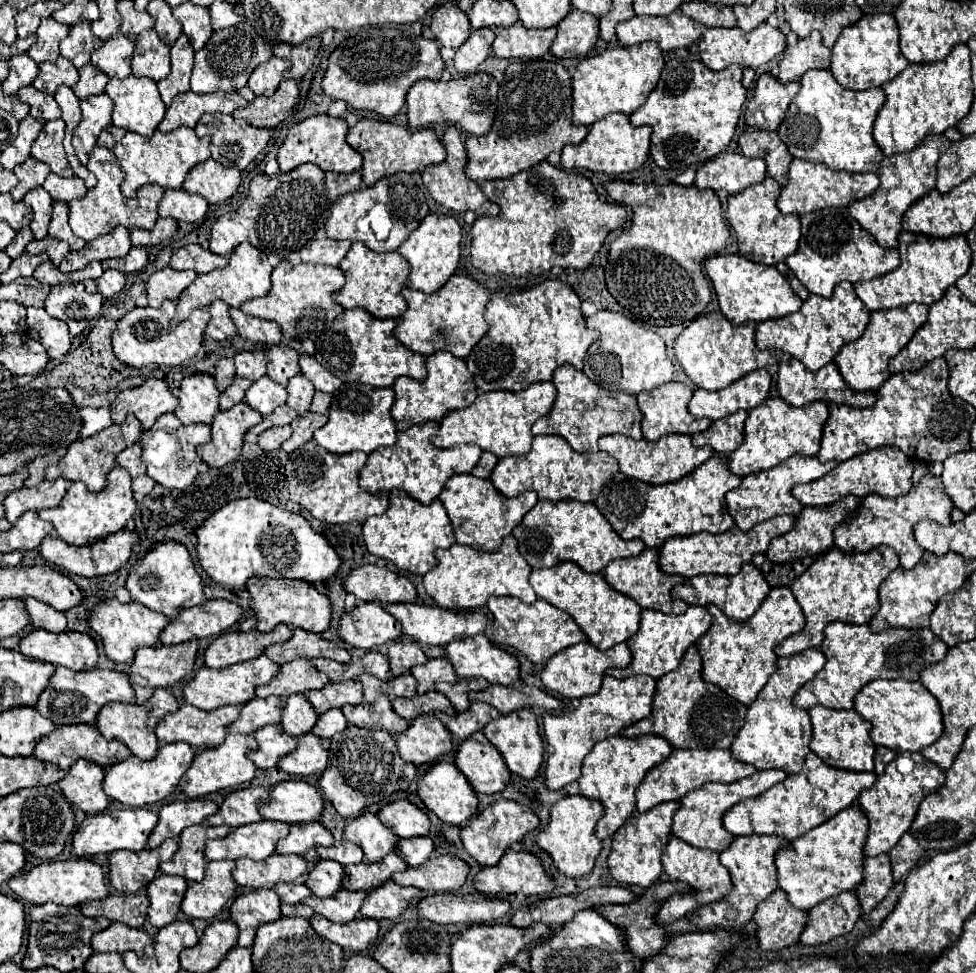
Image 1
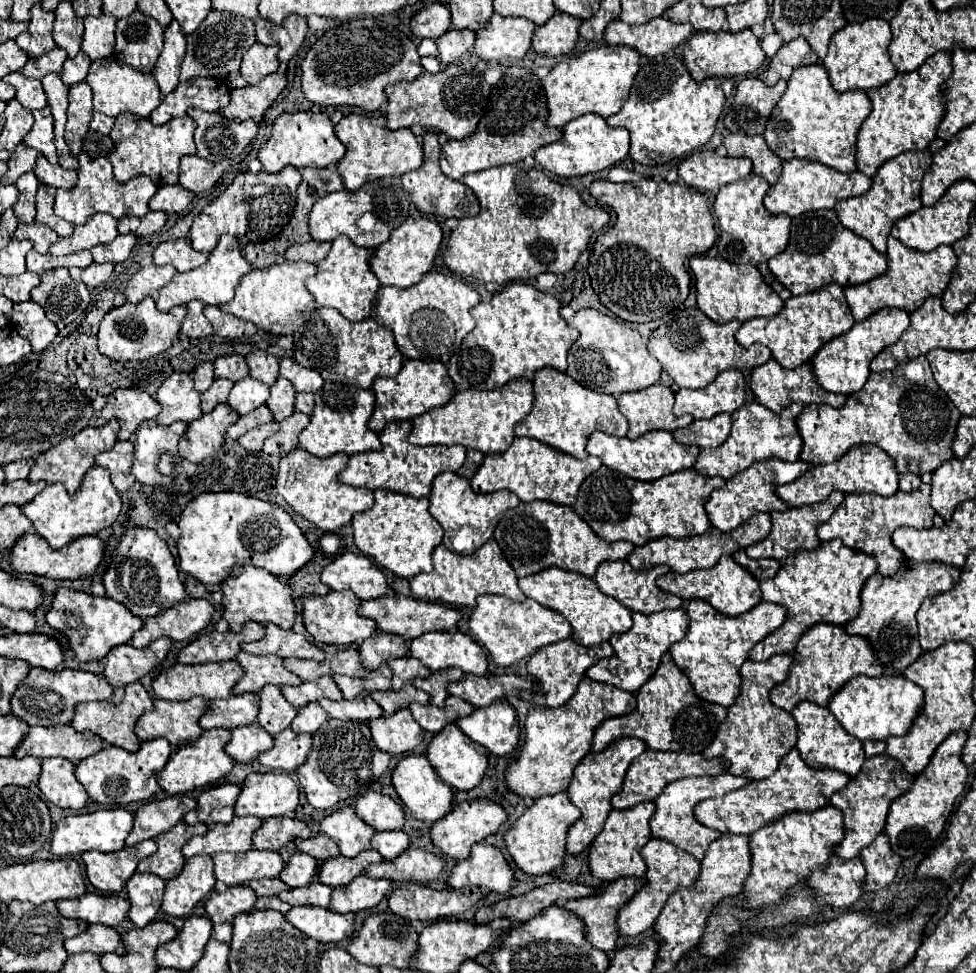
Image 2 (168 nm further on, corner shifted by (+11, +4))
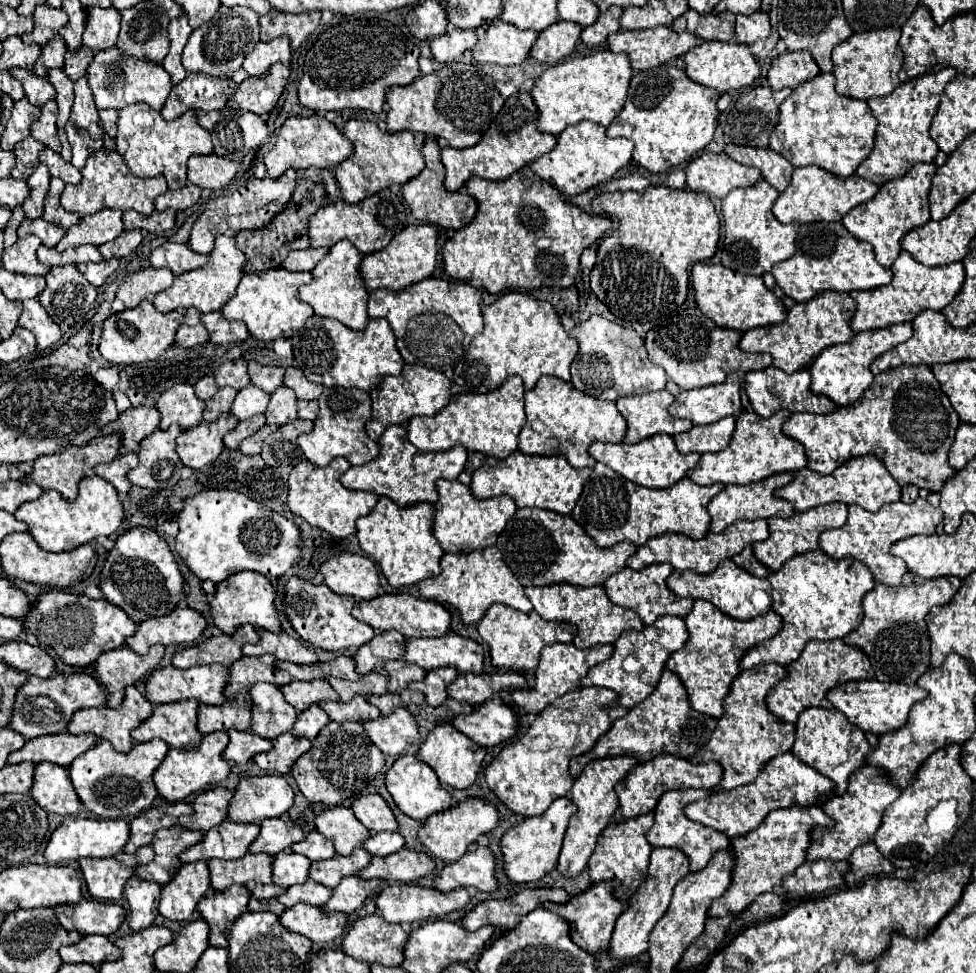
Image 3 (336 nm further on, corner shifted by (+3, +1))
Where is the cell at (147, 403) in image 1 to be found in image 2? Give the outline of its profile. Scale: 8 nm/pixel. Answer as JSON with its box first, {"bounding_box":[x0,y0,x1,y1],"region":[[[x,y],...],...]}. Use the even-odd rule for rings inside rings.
{"bounding_box":[96,389,160,439],"region":[[[116,389],[108,395],[96,425],[106,425],[112,417],[120,419],[118,439],[130,439],[144,419],[156,419],[160,413],[158,401],[142,389]]]}

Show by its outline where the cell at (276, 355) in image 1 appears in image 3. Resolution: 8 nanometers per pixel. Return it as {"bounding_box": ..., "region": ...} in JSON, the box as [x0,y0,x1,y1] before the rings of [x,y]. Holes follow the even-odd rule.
{"bounding_box":[248,362,284,394],"region":[[[248,362],[248,376],[250,382],[264,390],[266,394],[272,394],[276,388],[282,386],[282,378],[284,378],[284,368],[280,366],[262,366],[258,362]]]}

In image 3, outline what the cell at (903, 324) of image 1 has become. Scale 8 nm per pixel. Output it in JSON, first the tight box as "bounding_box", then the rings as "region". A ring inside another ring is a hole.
{"bounding_box":[810,324,912,406],"region":[[[894,324],[882,330],[870,330],[870,332],[858,332],[850,338],[850,342],[830,346],[818,354],[818,358],[810,366],[812,374],[812,392],[828,396],[836,406],[846,406],[856,402],[864,390],[872,384],[872,372],[870,362],[878,358],[882,352],[894,348],[896,344],[906,342],[912,336],[912,324]]]}

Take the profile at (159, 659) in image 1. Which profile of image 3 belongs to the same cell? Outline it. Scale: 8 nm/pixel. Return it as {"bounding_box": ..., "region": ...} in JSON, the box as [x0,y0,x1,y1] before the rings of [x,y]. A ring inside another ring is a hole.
{"bounding_box":[96,646,164,708],"region":[[[128,646],[108,650],[96,660],[96,678],[106,686],[106,706],[116,708],[124,698],[124,688],[136,684],[146,674],[150,674],[164,656],[164,646],[152,646],[148,654],[138,656]]]}

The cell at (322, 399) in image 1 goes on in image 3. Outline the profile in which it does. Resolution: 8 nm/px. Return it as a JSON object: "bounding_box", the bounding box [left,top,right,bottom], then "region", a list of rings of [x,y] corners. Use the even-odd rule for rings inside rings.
{"bounding_box":[298,400,318,420],"region":[[[298,400],[298,418],[302,420],[316,420],[318,416],[318,400]]]}

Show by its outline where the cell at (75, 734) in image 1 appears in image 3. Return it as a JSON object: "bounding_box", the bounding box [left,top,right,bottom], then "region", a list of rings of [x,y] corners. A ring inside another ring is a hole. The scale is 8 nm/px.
{"bounding_box":[8,734,96,768],"region":[[[50,734],[50,736],[38,736],[34,740],[28,740],[22,750],[16,750],[14,754],[10,754],[8,764],[20,764],[20,762],[52,762],[58,766],[68,768],[70,762],[74,758],[78,758],[80,754],[84,754],[86,750],[90,750],[96,744],[96,736],[94,734]]]}

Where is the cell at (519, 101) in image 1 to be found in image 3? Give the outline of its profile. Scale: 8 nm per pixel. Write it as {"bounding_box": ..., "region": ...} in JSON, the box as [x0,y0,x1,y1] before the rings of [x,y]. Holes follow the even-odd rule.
{"bounding_box":[440,92,556,192],"region":[[[518,92],[512,98],[508,98],[504,108],[498,114],[498,128],[494,120],[488,132],[482,136],[482,140],[476,146],[464,148],[464,150],[456,150],[456,148],[440,150],[440,158],[446,168],[444,188],[450,192],[456,192],[472,176],[480,176],[484,180],[504,180],[516,170],[520,170],[522,166],[550,152],[556,146],[556,136],[538,132],[536,124],[538,124],[538,110],[528,92]]]}

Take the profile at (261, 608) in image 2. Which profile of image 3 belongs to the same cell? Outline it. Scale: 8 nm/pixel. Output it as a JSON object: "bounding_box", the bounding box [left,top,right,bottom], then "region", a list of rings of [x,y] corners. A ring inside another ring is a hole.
{"bounding_box":[210,572,280,634],"region":[[[238,572],[226,578],[216,586],[216,594],[210,600],[210,614],[214,620],[214,626],[218,626],[224,634],[234,634],[234,630],[242,624],[254,624],[256,628],[266,628],[270,632],[280,632],[280,618],[274,610],[274,598],[276,590],[266,580],[266,576],[258,572]]]}

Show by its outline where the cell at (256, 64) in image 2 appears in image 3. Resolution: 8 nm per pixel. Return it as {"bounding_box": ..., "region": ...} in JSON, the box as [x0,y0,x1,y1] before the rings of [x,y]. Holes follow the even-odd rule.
{"bounding_box":[242,38,290,76],"region":[[[274,38],[270,42],[258,42],[254,50],[244,58],[242,68],[250,76],[262,76],[274,62],[282,62],[284,66],[290,64],[290,40],[288,38]]]}

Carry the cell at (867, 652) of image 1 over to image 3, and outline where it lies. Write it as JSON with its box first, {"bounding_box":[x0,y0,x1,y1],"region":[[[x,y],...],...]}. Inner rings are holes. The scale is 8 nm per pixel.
{"bounding_box":[766,640,874,724],"region":[[[812,640],[806,644],[806,648],[802,650],[800,658],[796,662],[792,662],[790,666],[786,666],[786,678],[782,678],[766,696],[766,706],[770,708],[770,712],[780,718],[786,720],[790,724],[796,724],[800,712],[804,712],[810,706],[820,706],[826,708],[828,700],[826,700],[826,692],[842,682],[850,682],[850,680],[866,680],[866,678],[874,678],[874,670],[866,658],[866,654],[862,654],[862,650],[844,644],[842,640],[830,640],[830,642],[818,642]]]}

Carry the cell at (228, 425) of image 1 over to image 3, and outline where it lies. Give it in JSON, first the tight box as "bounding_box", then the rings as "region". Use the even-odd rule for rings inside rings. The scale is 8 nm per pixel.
{"bounding_box":[176,414,238,470],"region":[[[226,414],[216,422],[202,422],[190,430],[184,430],[176,438],[176,454],[180,456],[182,464],[190,466],[192,470],[200,470],[206,464],[214,462],[224,448],[224,434],[234,430],[236,424],[238,420],[232,414]]]}

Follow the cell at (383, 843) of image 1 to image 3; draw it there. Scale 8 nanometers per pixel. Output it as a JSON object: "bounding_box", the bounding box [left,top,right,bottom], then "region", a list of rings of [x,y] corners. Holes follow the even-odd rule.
{"bounding_box":[316,806,370,856],"region":[[[344,806],[326,808],[322,814],[318,814],[316,830],[332,840],[340,856],[350,856],[350,852],[370,836],[370,832],[358,822],[352,810]]]}

